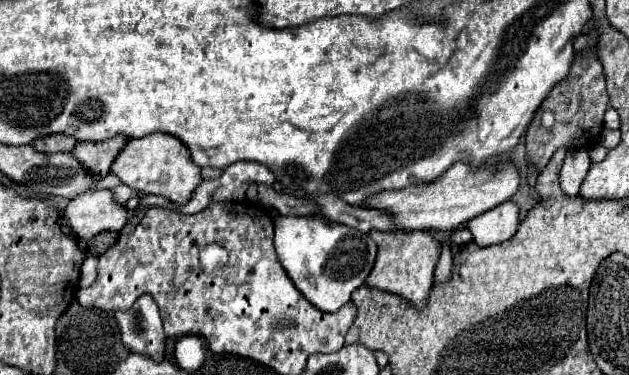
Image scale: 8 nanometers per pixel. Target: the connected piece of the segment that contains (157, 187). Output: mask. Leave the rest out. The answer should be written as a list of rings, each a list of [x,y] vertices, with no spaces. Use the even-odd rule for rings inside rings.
[[[151,133],[139,139],[129,139],[123,151],[119,151],[119,155],[115,157],[111,173],[135,191],[141,191],[145,195],[163,195],[177,205],[187,203],[195,187],[203,181],[201,169],[187,159],[187,149],[183,147],[183,143],[167,133]]]

